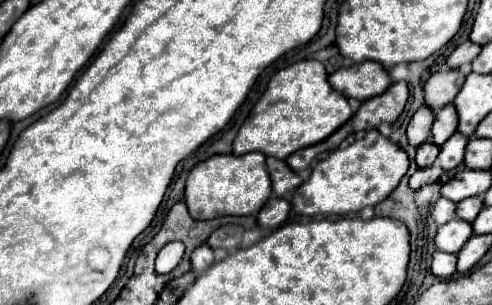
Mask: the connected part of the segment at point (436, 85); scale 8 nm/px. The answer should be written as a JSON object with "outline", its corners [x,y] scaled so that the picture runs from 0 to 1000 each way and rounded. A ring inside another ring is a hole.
{"outline":[[[902,230],[878,243],[862,275],[862,341],[870,341],[882,367],[894,361],[894,348],[919,341],[943,275],[943,256],[947,249],[939,230]]]}

